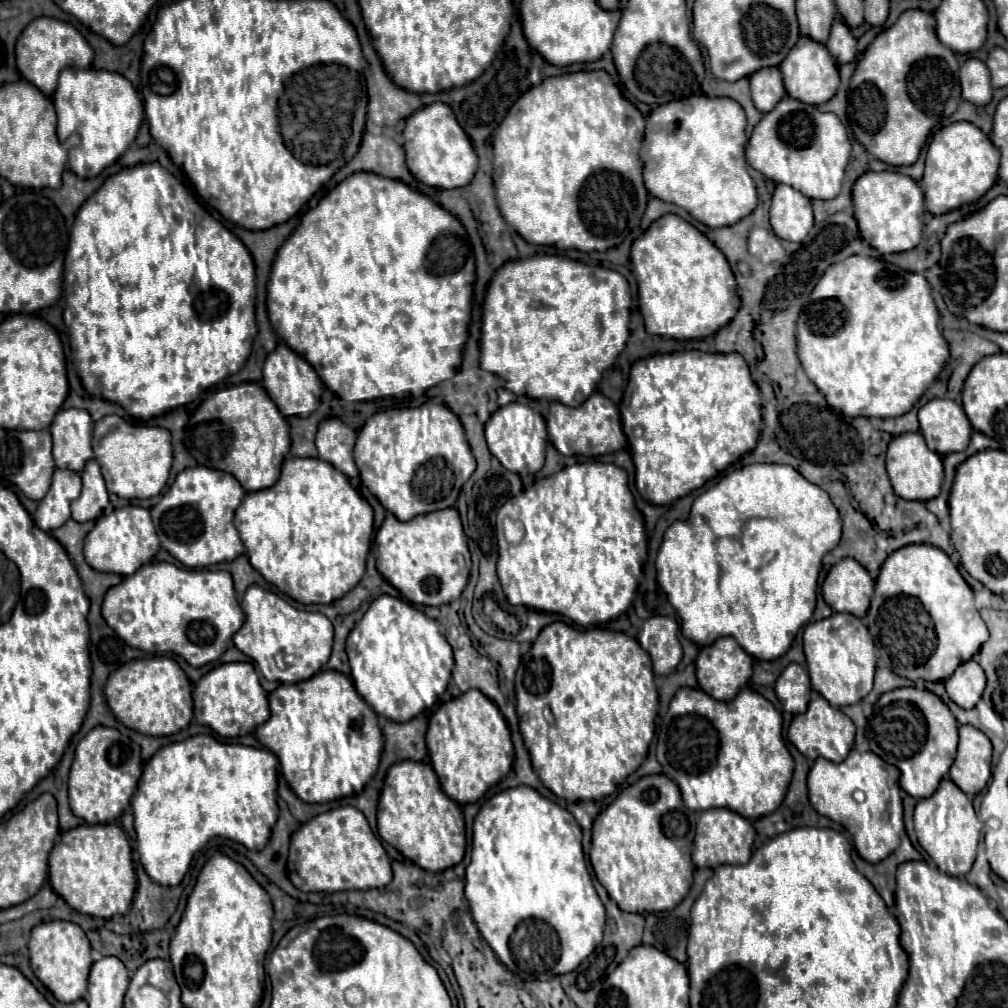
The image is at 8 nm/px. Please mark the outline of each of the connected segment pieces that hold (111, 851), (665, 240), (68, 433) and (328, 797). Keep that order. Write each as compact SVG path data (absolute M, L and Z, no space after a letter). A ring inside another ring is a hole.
M79 825L65 833L49 857L49 883L73 909L85 915L109 919L123 915L133 901L137 877L131 859L129 839L121 825Z
M679 215L659 217L633 241L631 267L639 281L639 309L647 333L671 339L703 339L727 325L739 309L737 283L727 257Z
M61 409L51 423L53 459L59 469L81 473L85 461L93 457L93 421L85 409Z
M319 671L307 681L279 685L269 693L271 717L255 729L263 747L279 759L281 773L305 803L327 803L361 793L375 775L383 737L379 715L353 689L353 681L339 671Z

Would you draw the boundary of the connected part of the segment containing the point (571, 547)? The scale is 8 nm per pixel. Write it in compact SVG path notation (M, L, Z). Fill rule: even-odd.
M577 463L563 471L535 481L517 497L511 497L497 511L497 575L511 605L525 605L535 611L561 613L579 627L607 623L625 613L633 601L641 567L647 557L643 515L635 507L627 487L627 473L611 463ZM505 518L517 519L525 527L521 543L511 545L503 535Z

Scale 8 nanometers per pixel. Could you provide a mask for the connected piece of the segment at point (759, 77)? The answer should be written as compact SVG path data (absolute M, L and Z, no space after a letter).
M779 67L773 69L759 69L749 77L751 81L751 97L755 107L761 113L771 111L781 97L785 97L785 87L781 85L781 71Z

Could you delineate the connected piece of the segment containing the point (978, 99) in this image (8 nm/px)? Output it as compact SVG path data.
M967 59L959 71L959 83L961 83L963 99L975 105L987 105L991 101L993 89L989 81L989 69L983 61Z

